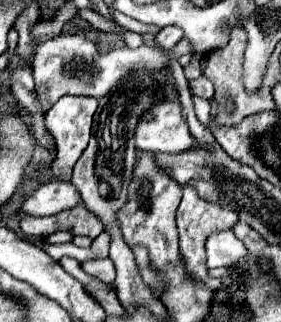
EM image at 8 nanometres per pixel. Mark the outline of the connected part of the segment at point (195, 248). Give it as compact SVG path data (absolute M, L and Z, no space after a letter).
M185 186L183 188L183 198L181 198L181 204L179 204L179 210L177 210L177 226L179 226L179 248L181 248L181 256L185 260L185 266L189 270L189 274L207 284L211 290L221 290L221 286L225 284L223 278L209 278L207 274L207 264L205 264L205 240L211 232L217 232L217 230L229 230L233 224L237 222L237 214L229 208L223 208L223 206L217 206L217 204L211 204L211 202L205 202L203 198L197 196L197 192L191 188L191 186Z

